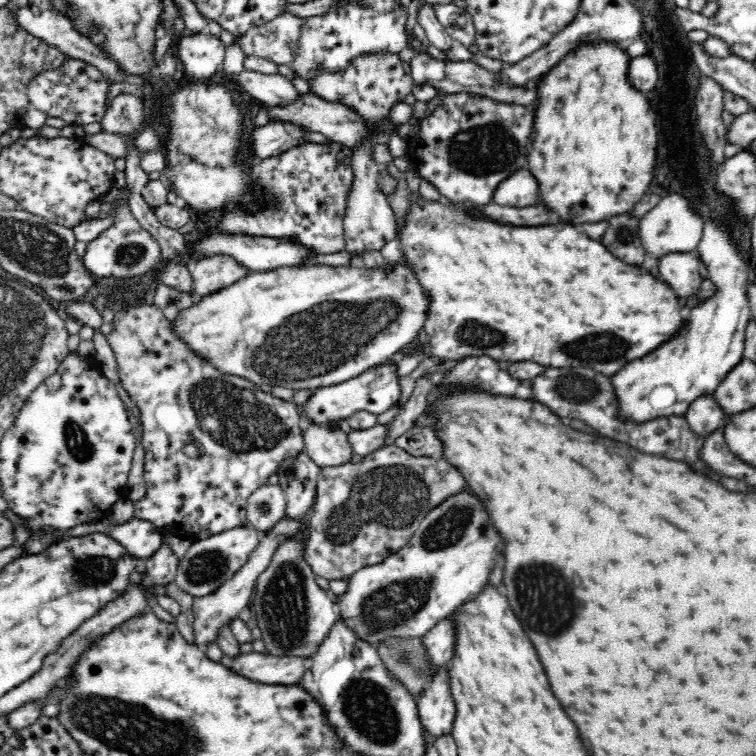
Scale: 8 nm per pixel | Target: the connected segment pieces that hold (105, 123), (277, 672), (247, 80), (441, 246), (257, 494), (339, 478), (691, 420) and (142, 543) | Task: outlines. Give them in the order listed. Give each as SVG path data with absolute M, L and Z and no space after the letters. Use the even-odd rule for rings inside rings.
M117 95L100 120L102 132L135 135L143 127L143 104L144 99L136 95Z
M252 651L242 653L240 656L224 654L220 661L222 665L232 671L256 682L296 685L302 680L306 670L311 666L311 658L300 656L274 656Z
M244 69L237 80L240 86L258 102L270 107L289 105L300 94L292 80L280 74L262 74L255 70Z
M408 193L410 209L407 212L405 224L398 228L400 244L404 250L404 256L412 269L416 273L418 281L429 296L430 313L425 323L425 330L430 338L430 357L445 361L462 361L471 357L486 356L494 361L522 362L532 361L542 366L561 368L567 370L578 370L582 368L592 369L601 372L606 376L616 374L625 364L643 357L650 352L660 349L664 342L672 340L678 330L685 326L687 320L686 309L681 304L681 299L675 294L674 290L663 279L656 279L652 273L646 271L644 267L636 265L630 266L616 256L608 252L608 248L586 234L580 234L574 226L566 224L554 224L554 226L502 226L496 222L490 222L486 218L472 218L464 216L467 209L464 203L451 202L432 202L422 198L420 194L416 196ZM552 324L596 324L596 334L586 336L584 328L554 328Z
M266 483L248 497L245 507L249 525L263 534L285 516L284 491L279 484Z
M392 445L367 454L361 462L321 468L317 494L305 521L309 533L304 559L314 574L334 580L384 562L418 530L424 515L448 496L466 488L464 475L442 456L413 455Z
M712 394L696 398L692 404L689 404L684 417L690 429L702 438L706 438L727 424L726 414Z
M132 517L126 522L112 523L110 519L90 524L78 524L62 534L63 538L79 537L91 533L109 534L116 539L130 555L137 558L150 558L161 547L162 535L152 522Z

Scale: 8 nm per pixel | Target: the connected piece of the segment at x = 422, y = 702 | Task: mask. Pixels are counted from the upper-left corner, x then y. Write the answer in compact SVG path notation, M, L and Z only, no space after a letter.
M446 666L435 672L426 690L415 700L424 730L434 737L452 732L456 701L450 691L450 675Z

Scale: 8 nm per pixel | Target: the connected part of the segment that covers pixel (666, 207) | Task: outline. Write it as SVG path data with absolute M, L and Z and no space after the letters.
M664 196L648 212L646 212L634 225L638 229L641 245L646 254L651 256L666 256L672 252L693 253L700 242L703 233L703 219L691 207L685 196Z

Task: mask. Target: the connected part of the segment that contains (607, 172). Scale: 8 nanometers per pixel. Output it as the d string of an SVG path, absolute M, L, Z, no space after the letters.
M588 42L570 50L538 80L538 102L532 106L534 130L527 150L528 169L540 184L540 202L552 214L572 224L594 224L624 212L628 215L642 196L653 190L651 183L658 153L656 122L650 102L628 80L631 57L626 53L626 46Z

